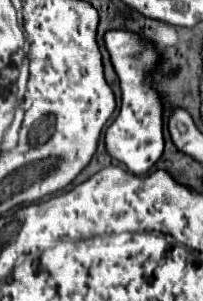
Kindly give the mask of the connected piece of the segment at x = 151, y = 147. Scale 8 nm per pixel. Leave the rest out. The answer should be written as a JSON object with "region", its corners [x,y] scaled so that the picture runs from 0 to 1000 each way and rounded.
{"region":[[[552,100],[512,113],[512,153],[542,179],[552,219],[591,259],[601,359],[571,399],[532,419],[512,445],[522,498],[552,525],[621,545],[660,578],[719,578],[798,518],[808,452],[798,452],[798,339],[788,319],[709,272],[709,226],[759,226],[778,206],[778,173],[749,146],[680,140],[680,126],[621,100]]]}

